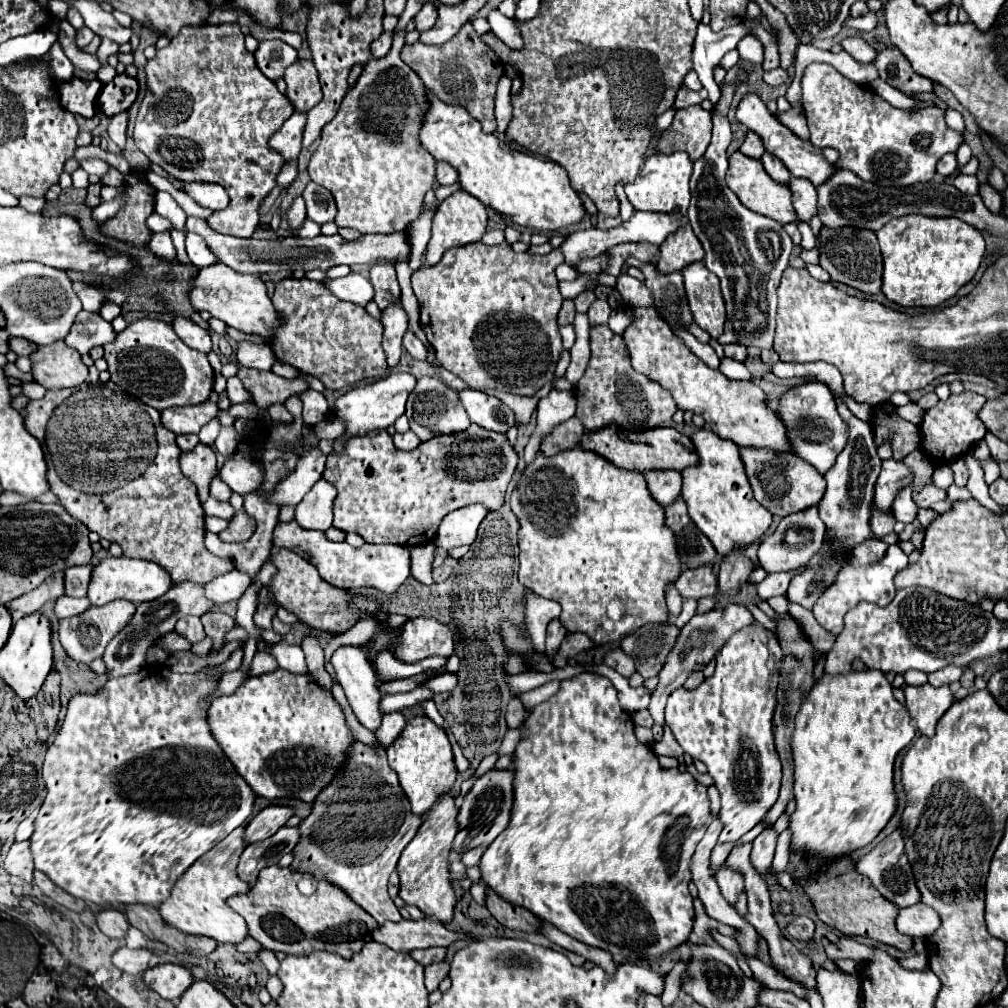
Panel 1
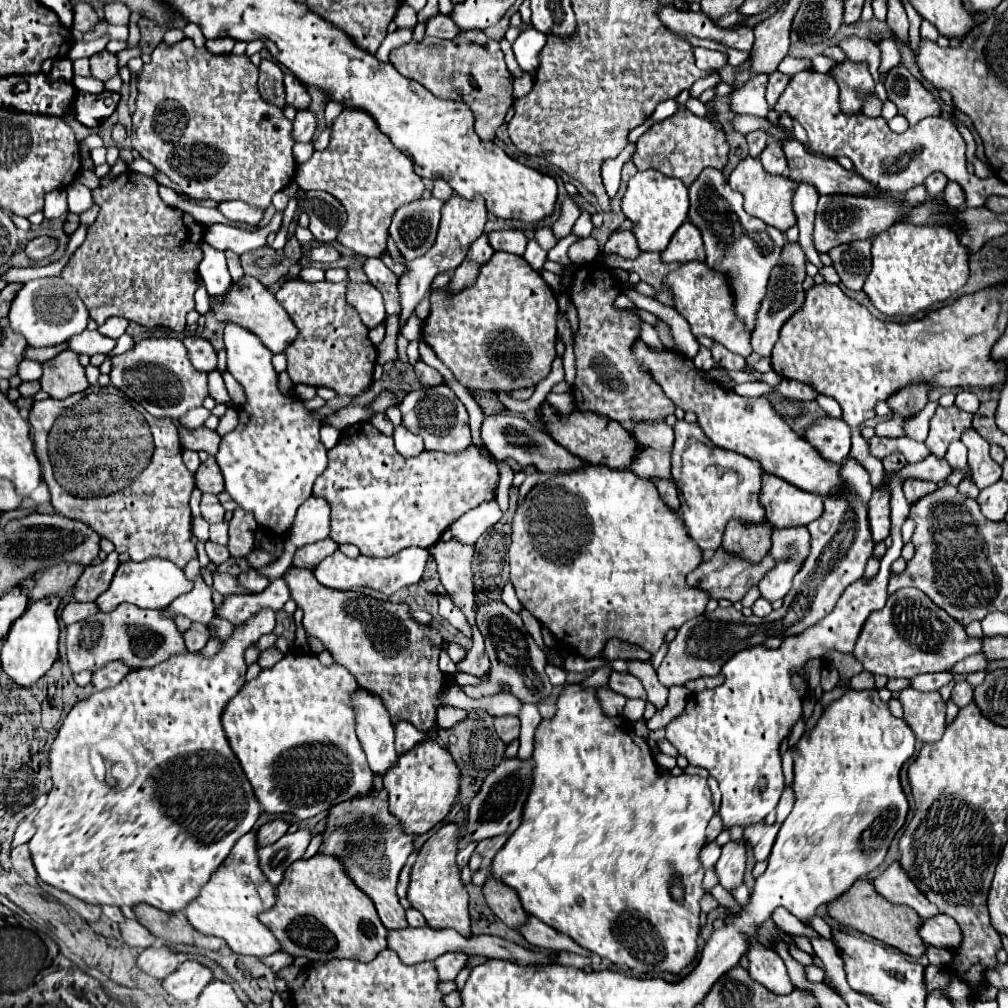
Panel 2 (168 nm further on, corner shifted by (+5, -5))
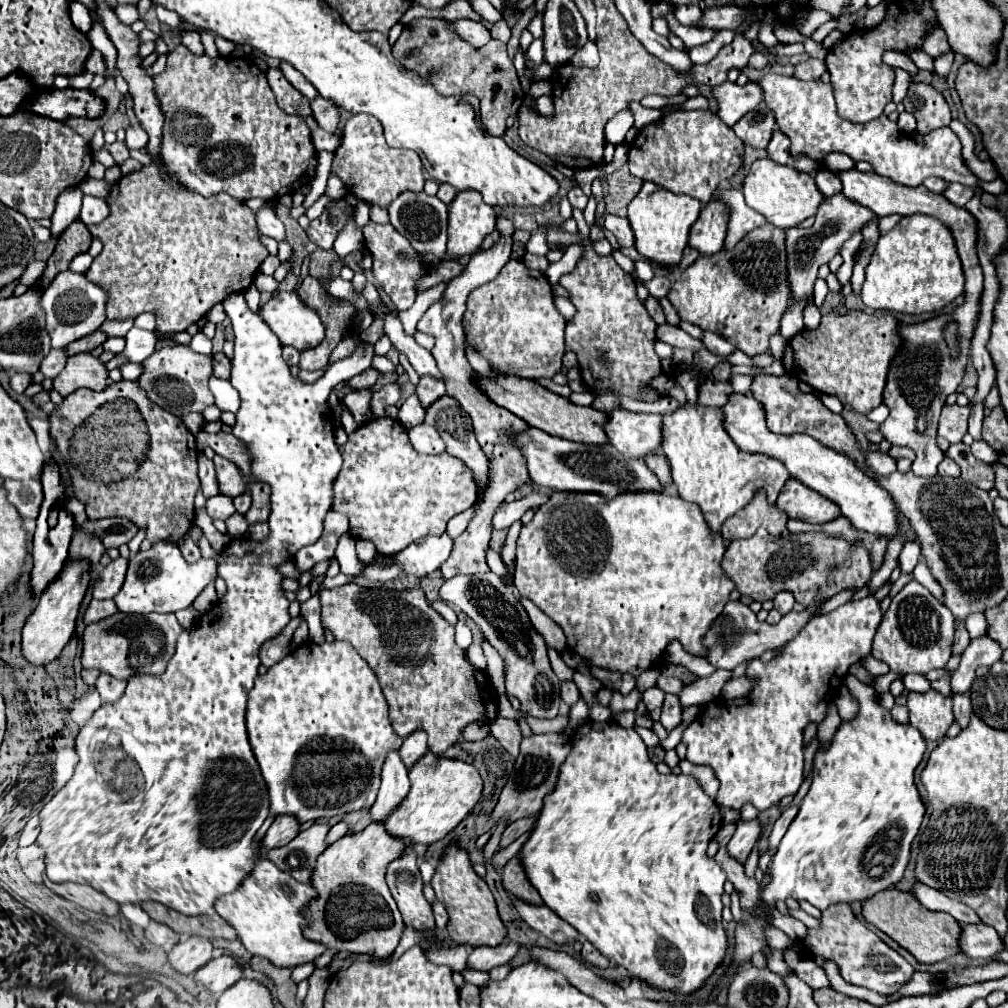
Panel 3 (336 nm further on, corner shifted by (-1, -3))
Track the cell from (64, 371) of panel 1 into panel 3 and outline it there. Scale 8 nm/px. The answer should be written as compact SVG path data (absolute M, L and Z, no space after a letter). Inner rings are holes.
M88 352L74 354L68 358L66 368L54 378L54 390L68 396L76 388L104 390L108 384L108 370L104 364Z

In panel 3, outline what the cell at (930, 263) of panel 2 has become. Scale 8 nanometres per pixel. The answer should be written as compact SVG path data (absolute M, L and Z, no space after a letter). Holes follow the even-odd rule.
M904 216L878 240L876 256L866 266L862 302L874 310L924 314L940 310L962 292L964 272L950 228L932 216Z

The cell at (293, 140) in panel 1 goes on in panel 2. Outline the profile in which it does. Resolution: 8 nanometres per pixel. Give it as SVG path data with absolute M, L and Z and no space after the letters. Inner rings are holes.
M298 110L296 118L294 118L294 132L292 132L294 140L296 142L310 142L316 126L318 126L318 118L314 112Z

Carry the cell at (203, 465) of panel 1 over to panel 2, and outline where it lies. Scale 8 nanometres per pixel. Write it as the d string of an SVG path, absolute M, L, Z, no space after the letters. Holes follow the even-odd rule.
M212 456L196 472L196 484L202 492L210 492L210 494L220 494L224 490L224 480L220 478L220 468L216 466L216 460Z

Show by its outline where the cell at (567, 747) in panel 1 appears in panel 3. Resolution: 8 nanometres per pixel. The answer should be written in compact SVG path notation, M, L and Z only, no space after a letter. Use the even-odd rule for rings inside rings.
M588 720L580 728L576 728L576 734L572 736L572 752L568 754L568 758L560 766L554 790L548 792L544 798L544 806L536 818L532 834L520 850L520 864L522 864L524 874L530 880L530 884L542 896L544 904L550 910L554 910L562 920L566 920L570 926L574 926L612 964L624 966L632 976L642 978L642 980L656 984L660 988L674 990L678 994L690 994L702 986L702 982L722 962L724 952L726 952L726 934L720 924L720 920L722 920L720 896L724 892L722 886L724 886L726 874L716 864L716 860L708 858L708 854L706 854L708 842L716 836L718 830L720 830L720 816L718 816L716 804L702 790L700 782L694 776L660 774L656 770L656 764L648 756L648 748L646 748L644 740L632 728L622 728L616 720L606 720L606 722Z

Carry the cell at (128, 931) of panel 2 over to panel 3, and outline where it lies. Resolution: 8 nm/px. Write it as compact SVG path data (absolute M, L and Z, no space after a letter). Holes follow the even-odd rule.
M150 920L150 924L148 924L148 928L144 930L144 934L146 934L146 938L148 938L152 944L156 944L156 946L168 946L168 944L170 944L170 948L172 948L172 946L180 940L178 934L172 932L166 924L160 924L160 922L154 922L154 920Z

